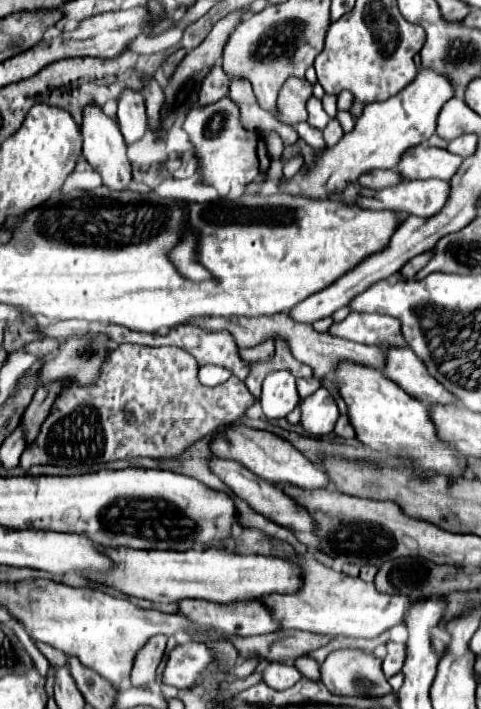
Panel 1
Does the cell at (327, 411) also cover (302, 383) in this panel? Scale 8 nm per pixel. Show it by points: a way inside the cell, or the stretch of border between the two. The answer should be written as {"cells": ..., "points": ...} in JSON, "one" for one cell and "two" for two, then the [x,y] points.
{"cells":"two","points":[[301,400],[306,399],[306,397],[312,396],[320,387],[322,387]]}

